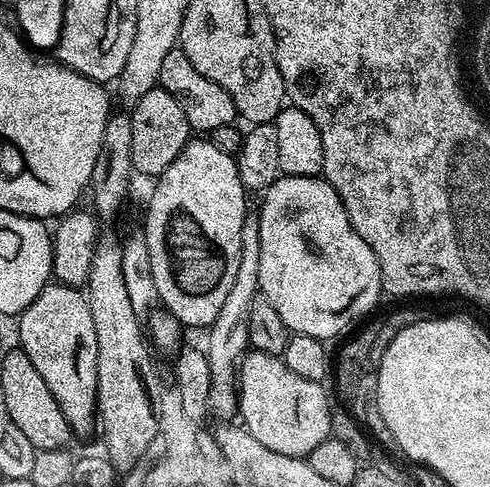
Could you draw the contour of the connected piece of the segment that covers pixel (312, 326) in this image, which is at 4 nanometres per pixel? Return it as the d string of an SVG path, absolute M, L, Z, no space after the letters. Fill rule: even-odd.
M280 176L263 191L262 196L264 196L264 203L258 206L261 226L261 268L258 269L259 293L267 302L274 304L278 316L282 316L282 324L286 324L286 328L292 334L305 334L321 340L329 340L328 338L338 337L343 330L349 329L348 331L351 331L361 321L359 318L363 314L370 313L379 304L380 298L382 299L382 287L380 285L378 260L374 256L370 244L366 244L366 240L362 240L362 236L358 236L358 232L354 232L354 224L350 224L350 216L342 204L338 192L320 176L314 178Z

